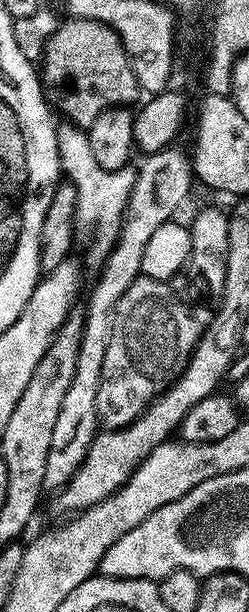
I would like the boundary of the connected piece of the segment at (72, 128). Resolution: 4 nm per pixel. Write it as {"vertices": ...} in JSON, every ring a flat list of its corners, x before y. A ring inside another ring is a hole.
{"vertices":[[60,123,56,126,56,138,60,148,60,168,63,176,74,183,76,192,76,223,81,230,92,232,92,242,88,245,88,261,99,267,108,259,108,252,114,247,120,225,124,222,124,212,136,182,136,169,129,167,118,171,106,171,98,167,98,159,90,151,90,139,81,126]]}

